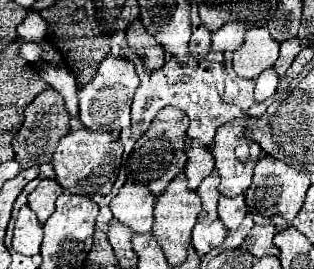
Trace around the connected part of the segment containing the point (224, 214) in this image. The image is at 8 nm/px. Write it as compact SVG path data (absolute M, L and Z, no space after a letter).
M243 194L235 198L227 198L227 196L219 198L219 220L225 224L227 230L237 230L245 214L247 214L247 206Z

